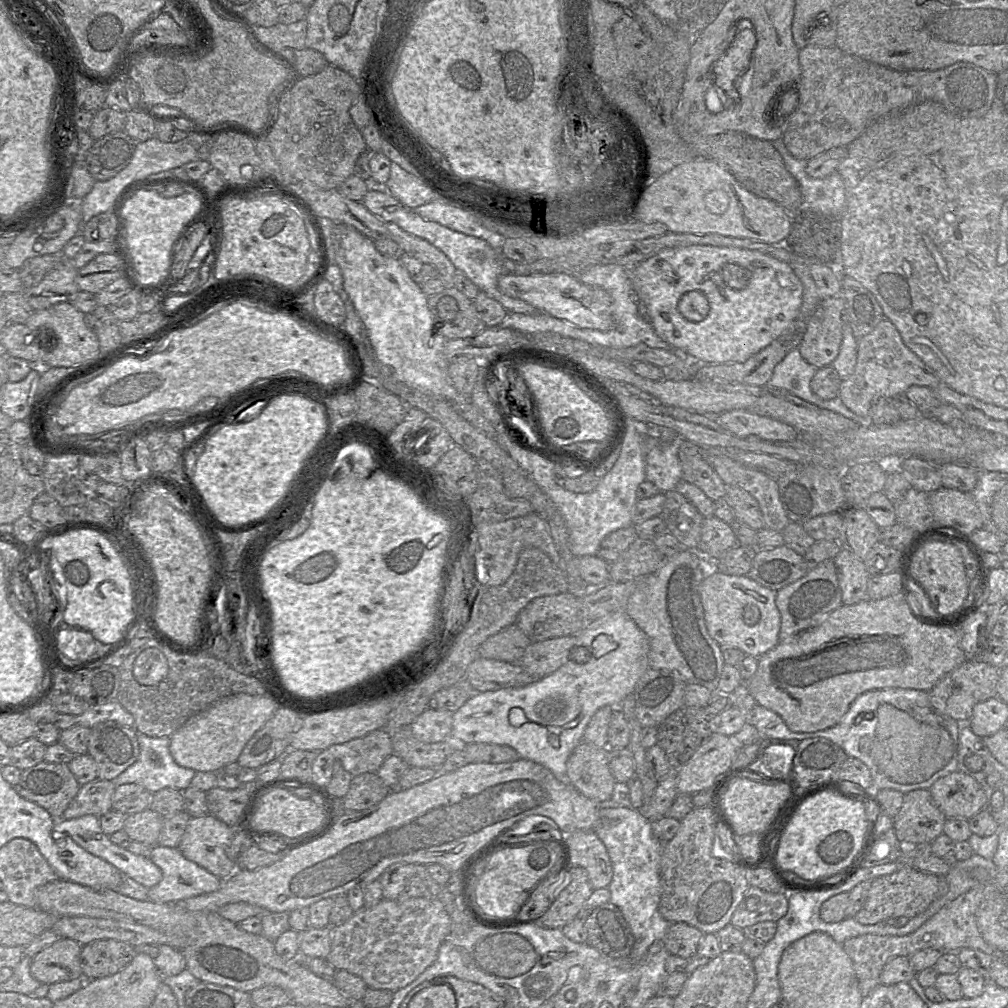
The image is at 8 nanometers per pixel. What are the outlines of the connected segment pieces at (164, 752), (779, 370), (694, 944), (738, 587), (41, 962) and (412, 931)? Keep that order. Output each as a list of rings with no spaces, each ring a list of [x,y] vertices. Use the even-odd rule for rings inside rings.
[[[138,732],[138,743],[140,747],[138,759],[112,780],[116,787],[122,784],[134,783],[144,787],[151,793],[156,793],[164,788],[184,791],[190,787],[196,771],[182,767],[175,762],[169,749],[170,737],[150,737]]]
[[[797,347],[789,351],[775,366],[767,385],[785,389],[802,400],[806,400],[819,408],[841,414],[858,424],[866,423],[866,419],[849,410],[839,396],[831,400],[823,400],[813,393],[810,383],[817,370],[817,367],[802,358]]]
[[[674,922],[669,925],[663,942],[670,955],[689,959],[696,955],[703,935],[696,927],[684,922]]]
[[[710,569],[700,585],[708,633],[721,648],[736,648],[759,658],[780,642],[781,615],[776,606],[776,592],[748,575],[727,575]]]
[[[59,938],[32,957],[31,975],[48,985],[83,978],[81,948],[82,945],[71,938]]]
[[[423,897],[405,901],[382,899],[371,907],[362,907],[344,923],[330,926],[331,950],[326,960],[337,969],[359,976],[368,987],[395,992],[415,980],[437,958],[438,949],[451,931],[451,918],[438,899]]]

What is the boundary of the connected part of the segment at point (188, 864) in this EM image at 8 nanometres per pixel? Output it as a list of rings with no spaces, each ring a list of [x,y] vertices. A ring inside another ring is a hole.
[[[152,846],[150,860],[161,870],[161,881],[148,889],[148,899],[155,903],[176,903],[181,900],[217,891],[224,880],[186,859],[178,848]]]

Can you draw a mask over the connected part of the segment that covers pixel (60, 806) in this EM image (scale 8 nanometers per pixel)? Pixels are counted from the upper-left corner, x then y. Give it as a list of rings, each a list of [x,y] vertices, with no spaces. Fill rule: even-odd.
[[[43,760],[22,770],[14,789],[21,797],[44,808],[54,819],[62,819],[80,786],[68,764]]]

